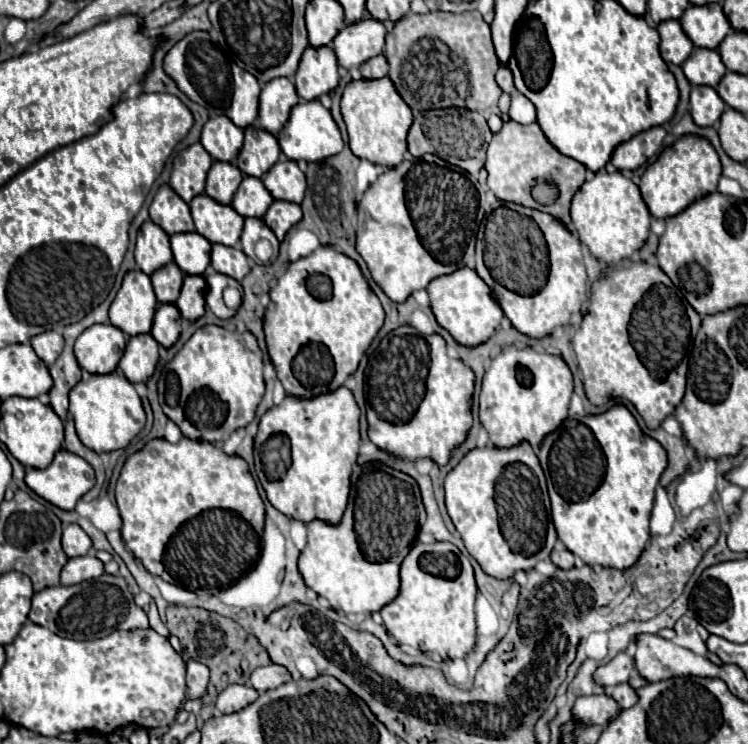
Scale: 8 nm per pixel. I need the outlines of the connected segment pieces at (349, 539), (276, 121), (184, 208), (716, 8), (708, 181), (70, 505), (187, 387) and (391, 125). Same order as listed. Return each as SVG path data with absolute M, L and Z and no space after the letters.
M350 492L343 520L337 526L323 524L321 520L313 520L311 524L307 524L309 542L299 558L299 574L313 592L323 596L331 604L335 612L373 614L397 598L399 564L403 556L397 556L395 562L387 560L383 564L371 564L369 560L363 560L363 552L359 552L359 542L355 540L353 530L353 502L355 496L351 496Z
M271 80L265 84L259 98L259 128L277 134L287 122L291 108L299 104L299 96L291 80Z
M167 184L155 194L153 204L149 206L149 216L169 236L195 230L189 206Z
M721 4L689 6L681 16L681 26L697 48L709 50L717 50L723 38L731 32L731 24L723 14Z
M683 136L673 146L665 148L655 164L651 164L641 176L639 190L653 218L667 220L683 212L693 202L713 194L721 178L721 162L717 152L707 144L707 140L697 136Z
M59 450L55 454L55 460L47 468L43 468L43 470L27 470L25 484L37 496L51 502L53 506L57 506L61 510L73 510L75 504L81 500L81 496L87 494L95 486L95 472L81 456L75 456L75 454L67 452L67 450Z
M219 326L199 328L177 356L167 364L167 372L179 378L177 406L165 408L167 416L181 428L183 436L199 442L221 444L235 430L245 428L265 394L263 356L251 332L229 332Z
M359 80L347 84L341 100L341 114L347 124L351 152L357 158L365 158L383 168L397 168L403 162L413 114L395 88L391 88L391 80L375 80L375 84L363 84L363 80Z

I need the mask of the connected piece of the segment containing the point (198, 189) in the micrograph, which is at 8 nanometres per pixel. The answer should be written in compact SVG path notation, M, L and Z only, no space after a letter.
M193 144L179 152L173 160L173 172L169 186L189 204L195 196L203 194L205 178L213 160L201 144Z

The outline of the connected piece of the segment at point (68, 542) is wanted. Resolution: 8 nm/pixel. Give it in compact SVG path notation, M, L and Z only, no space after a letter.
M69 524L63 530L63 552L69 558L85 556L91 552L91 538L77 524Z

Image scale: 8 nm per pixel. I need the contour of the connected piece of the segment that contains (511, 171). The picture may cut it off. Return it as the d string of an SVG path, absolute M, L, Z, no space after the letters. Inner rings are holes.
M513 120L505 122L501 132L493 134L493 140L487 148L485 170L489 172L487 186L501 202L515 202L515 204L521 204L527 208L535 208L535 210L555 216L559 222L563 222L569 228L573 226L573 222L569 218L569 204L571 204L571 198L575 196L575 192L585 182L587 170L577 160L571 160L569 156L563 156L561 152L557 152L555 146L543 136L539 124L521 126ZM561 166L563 166L563 174L559 170ZM543 178L551 178L561 190L561 196L557 198L557 202L553 206L539 206L531 198L531 186L535 184L535 180L543 180Z

